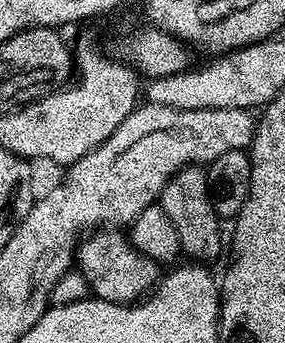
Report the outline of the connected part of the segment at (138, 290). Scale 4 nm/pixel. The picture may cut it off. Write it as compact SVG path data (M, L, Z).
M98 228L82 237L75 255L75 266L87 280L90 291L108 302L132 304L146 297L163 277L159 263L136 250L117 228Z

